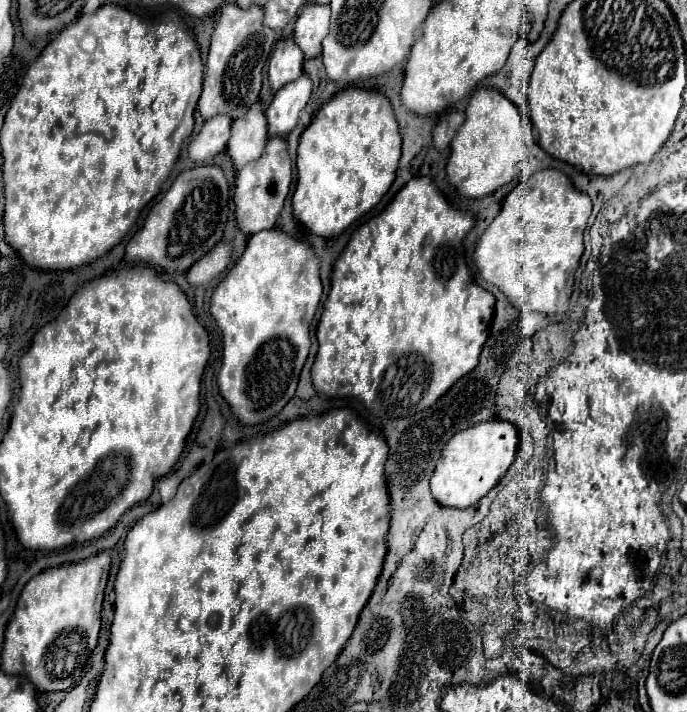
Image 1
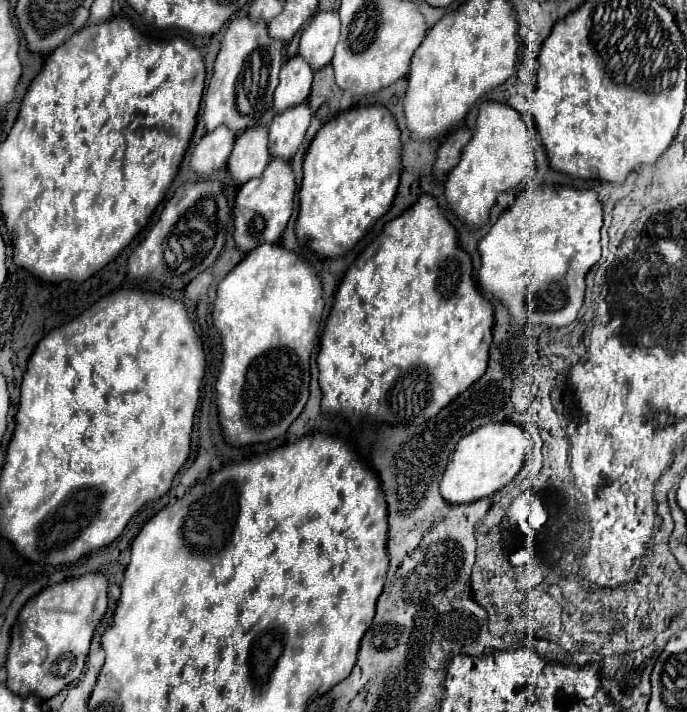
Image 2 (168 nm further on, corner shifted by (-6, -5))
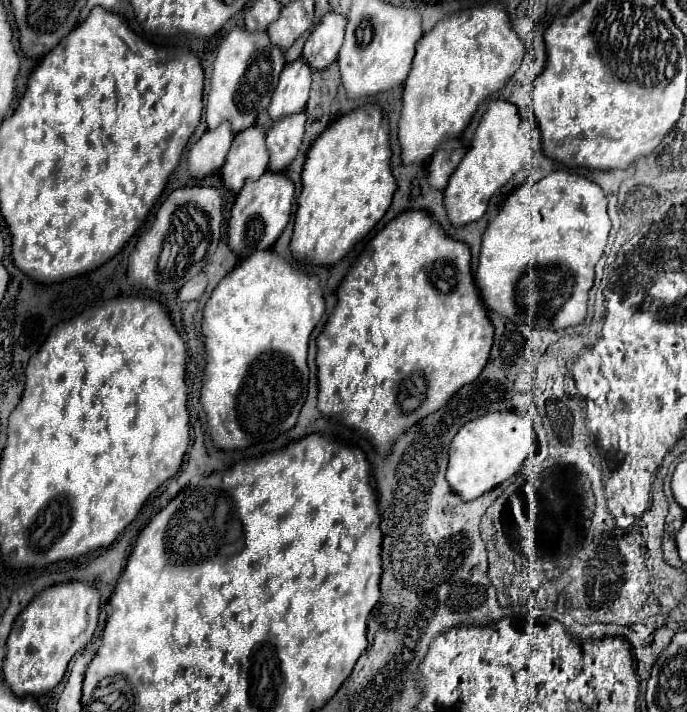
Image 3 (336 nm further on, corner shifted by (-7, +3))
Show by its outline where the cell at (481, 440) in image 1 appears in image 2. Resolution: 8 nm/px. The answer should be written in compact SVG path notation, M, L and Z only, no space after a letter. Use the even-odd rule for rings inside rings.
M512 422L486 424L478 430L464 436L446 466L446 472L440 482L440 494L450 504L468 504L482 500L500 488L504 488L524 466L532 450L532 440L528 432Z

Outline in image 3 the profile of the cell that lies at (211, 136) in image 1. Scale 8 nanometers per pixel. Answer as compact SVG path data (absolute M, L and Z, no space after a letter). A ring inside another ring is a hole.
M223 122L215 130L207 130L199 142L189 150L187 168L195 178L203 178L213 170L219 170L225 162L229 146L233 142L233 130L229 122Z

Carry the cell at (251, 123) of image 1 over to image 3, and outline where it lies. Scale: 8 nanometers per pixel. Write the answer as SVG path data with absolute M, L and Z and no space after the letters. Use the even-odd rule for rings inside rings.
M249 126L247 130L235 134L225 166L221 168L223 184L231 192L239 192L247 178L257 180L259 174L267 170L267 162L269 154L265 146L265 130L259 126Z

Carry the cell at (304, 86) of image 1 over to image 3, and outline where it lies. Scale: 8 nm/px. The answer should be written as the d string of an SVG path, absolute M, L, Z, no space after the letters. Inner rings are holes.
M305 112L291 114L287 118L281 118L279 122L273 122L273 126L267 132L267 150L271 154L269 170L285 170L293 158L299 152L303 134L305 134Z

